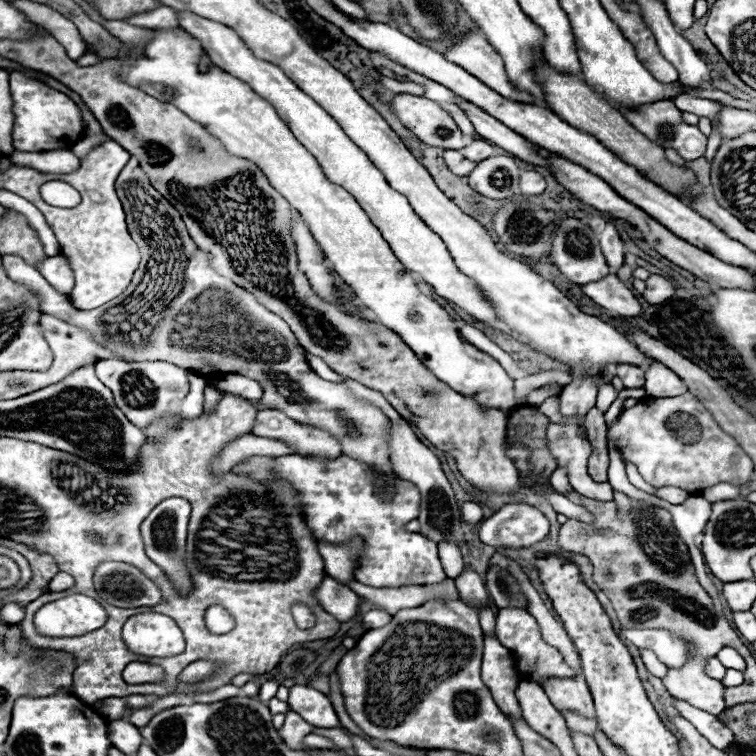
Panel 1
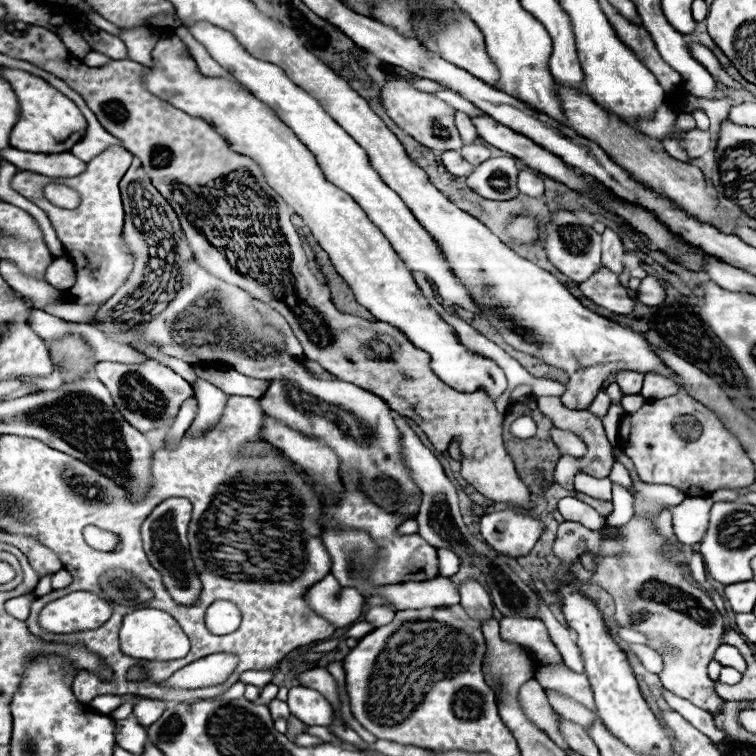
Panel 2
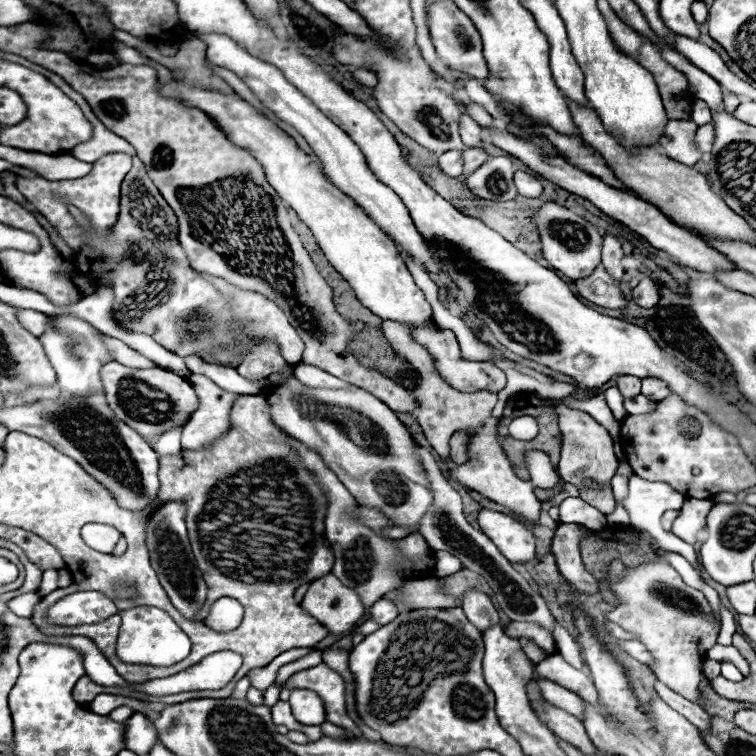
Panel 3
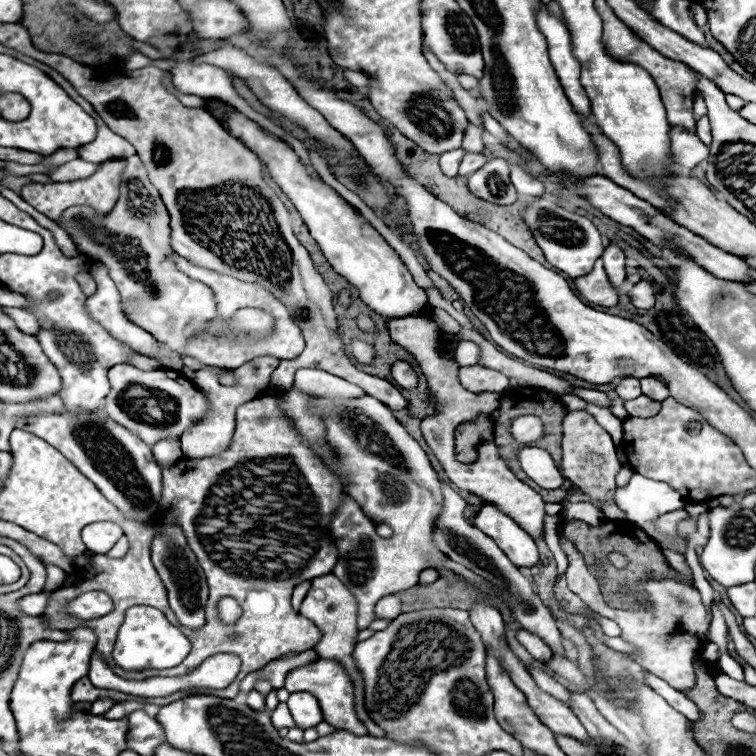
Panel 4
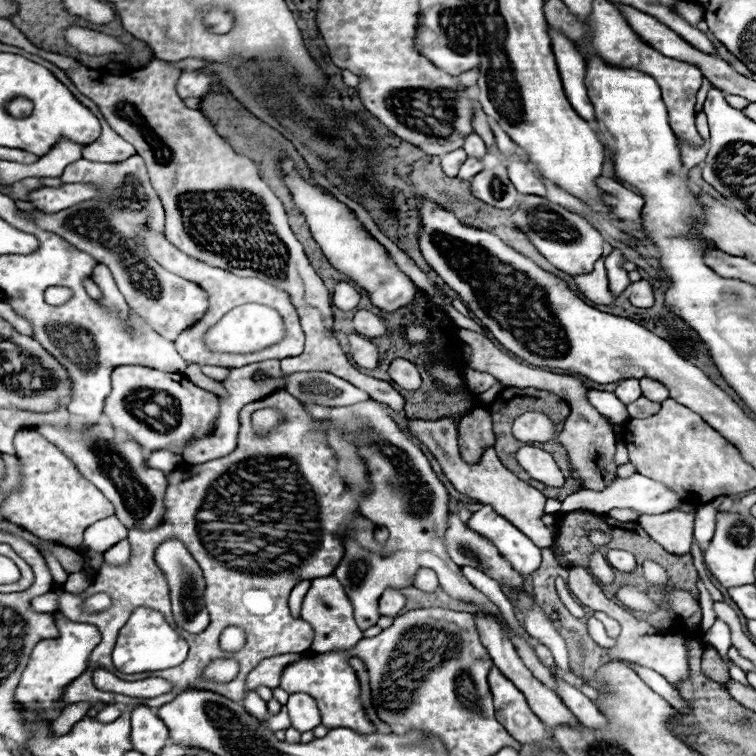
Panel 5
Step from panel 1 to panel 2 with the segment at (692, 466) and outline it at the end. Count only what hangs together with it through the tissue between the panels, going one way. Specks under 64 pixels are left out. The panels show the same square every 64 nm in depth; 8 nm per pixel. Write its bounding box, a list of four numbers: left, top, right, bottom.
[618,392,754,496]

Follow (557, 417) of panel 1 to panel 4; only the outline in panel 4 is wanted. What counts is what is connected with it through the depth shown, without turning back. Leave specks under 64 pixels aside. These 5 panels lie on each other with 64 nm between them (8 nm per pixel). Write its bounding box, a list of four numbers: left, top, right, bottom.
[562,410,622,518]

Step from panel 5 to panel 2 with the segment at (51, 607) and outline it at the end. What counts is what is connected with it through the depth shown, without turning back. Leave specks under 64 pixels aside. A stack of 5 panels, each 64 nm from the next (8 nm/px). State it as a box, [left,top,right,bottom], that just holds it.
[6,596,34,620]

